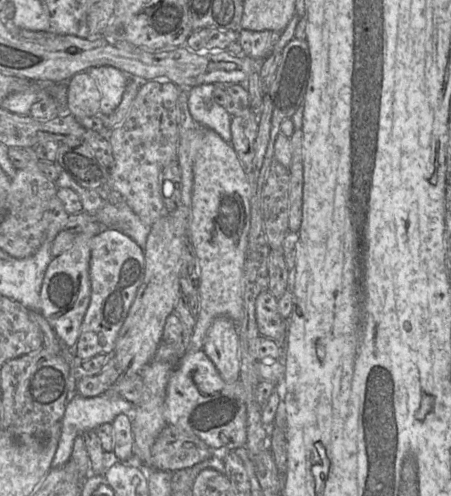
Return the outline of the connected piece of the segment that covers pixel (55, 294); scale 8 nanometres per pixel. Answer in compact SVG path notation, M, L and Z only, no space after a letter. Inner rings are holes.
M77 234L73 244L62 254L53 258L49 263L43 278L40 292L40 313L49 323L56 337L63 341L67 348L73 348L78 341L80 328L90 303L91 281L89 264L91 257L91 241L95 235Z

